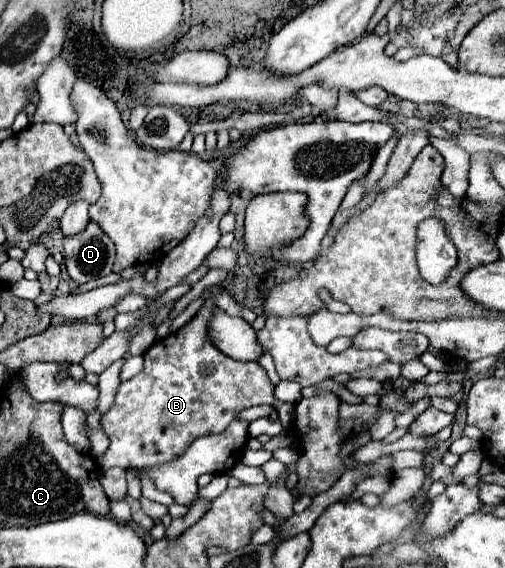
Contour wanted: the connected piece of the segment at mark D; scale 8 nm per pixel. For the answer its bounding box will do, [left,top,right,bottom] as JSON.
[64,221,114,283]

